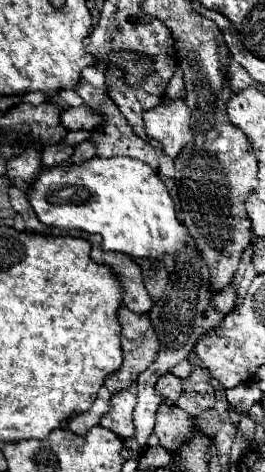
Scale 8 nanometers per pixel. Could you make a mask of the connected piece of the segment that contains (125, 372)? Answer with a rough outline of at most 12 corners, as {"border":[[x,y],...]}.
{"border":[[120,305],[124,363],[106,377],[116,393],[136,381],[158,353],[150,315]]}

